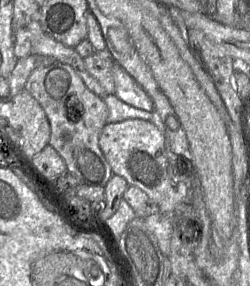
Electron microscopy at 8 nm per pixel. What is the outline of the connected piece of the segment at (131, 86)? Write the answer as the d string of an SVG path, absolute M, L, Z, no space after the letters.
M115 61L113 65L113 79L115 85L114 94L116 97L132 107L150 112L152 114L151 122L165 138L165 125L159 114L154 111L151 98L119 64L115 63Z

